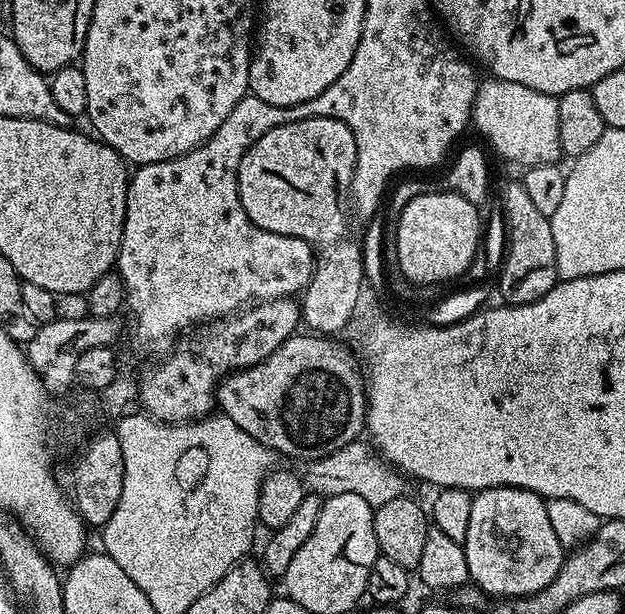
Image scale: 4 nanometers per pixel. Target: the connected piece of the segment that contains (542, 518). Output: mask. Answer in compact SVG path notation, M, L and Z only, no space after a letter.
M488 487L484 491L475 492L470 505L470 525L466 528L463 545L469 580L481 591L495 597L533 595L559 573L566 558L566 548L560 544L550 525L544 496L521 487Z

